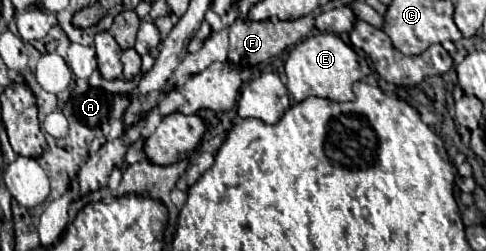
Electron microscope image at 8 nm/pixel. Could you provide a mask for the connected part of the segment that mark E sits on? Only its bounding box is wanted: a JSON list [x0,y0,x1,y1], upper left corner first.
[285,33,369,101]

